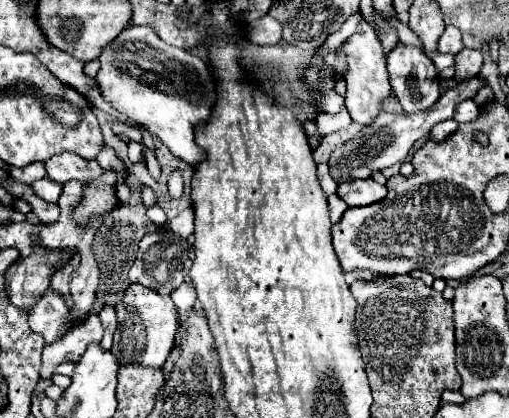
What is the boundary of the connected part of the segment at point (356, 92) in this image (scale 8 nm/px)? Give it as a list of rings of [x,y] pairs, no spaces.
[[[363,19],[355,33],[341,45],[339,49],[345,55],[345,63],[347,63],[347,97],[345,97],[345,105],[351,113],[351,119],[357,123],[373,123],[375,115],[381,113],[381,103],[391,95],[391,85],[389,85],[389,75],[387,75],[387,67],[385,67],[385,55],[383,49],[379,47],[375,29]]]

